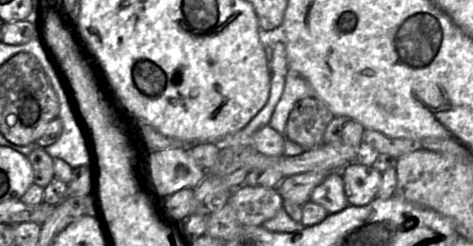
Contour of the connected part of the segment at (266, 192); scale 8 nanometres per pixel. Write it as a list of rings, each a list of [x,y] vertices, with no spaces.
[[[240,186],[232,191],[229,203],[243,226],[262,226],[283,208],[276,188]]]

